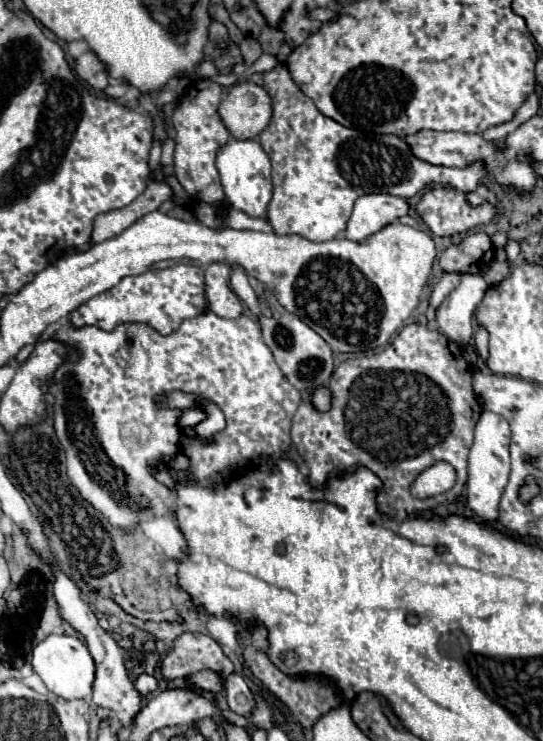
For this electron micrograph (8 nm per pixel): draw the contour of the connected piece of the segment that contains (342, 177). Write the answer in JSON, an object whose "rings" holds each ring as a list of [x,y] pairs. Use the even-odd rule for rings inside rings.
{"rings":[[[281,63],[263,73],[263,87],[271,95],[273,117],[257,137],[273,165],[273,199],[267,221],[277,235],[301,235],[321,243],[343,233],[357,197],[367,193],[389,193],[413,197],[427,183],[451,185],[459,191],[475,191],[485,177],[485,163],[473,161],[465,167],[437,167],[411,155],[405,139],[395,135],[363,137],[317,111],[313,101],[293,83]]]}

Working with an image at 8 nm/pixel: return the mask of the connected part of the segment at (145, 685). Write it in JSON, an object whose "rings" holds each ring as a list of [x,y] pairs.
{"rings":[[[141,673],[135,679],[135,687],[137,687],[137,691],[141,695],[149,695],[149,693],[153,693],[157,689],[157,679],[153,675],[149,675],[149,673]]]}

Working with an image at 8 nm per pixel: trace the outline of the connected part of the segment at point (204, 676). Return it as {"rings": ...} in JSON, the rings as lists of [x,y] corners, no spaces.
{"rings":[[[199,671],[189,677],[189,683],[201,691],[219,691],[221,689],[221,677],[215,671]]]}

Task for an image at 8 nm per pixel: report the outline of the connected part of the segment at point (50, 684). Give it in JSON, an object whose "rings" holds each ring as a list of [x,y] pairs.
{"rings":[[[47,635],[33,649],[33,669],[49,691],[63,699],[89,699],[95,681],[95,663],[85,643],[69,635]]]}

